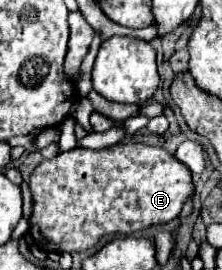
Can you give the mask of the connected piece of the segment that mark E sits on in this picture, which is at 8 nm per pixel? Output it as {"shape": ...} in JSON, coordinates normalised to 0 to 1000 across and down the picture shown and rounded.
{"shape":[[[523,530],[450,559],[333,544],[297,567],[261,567],[243,589],[189,596],[144,633],[126,685],[153,737],[135,870],[207,937],[387,930],[468,870],[649,870],[694,841],[784,819],[847,730],[874,715],[874,670],[829,604],[730,544],[640,530]]]}

